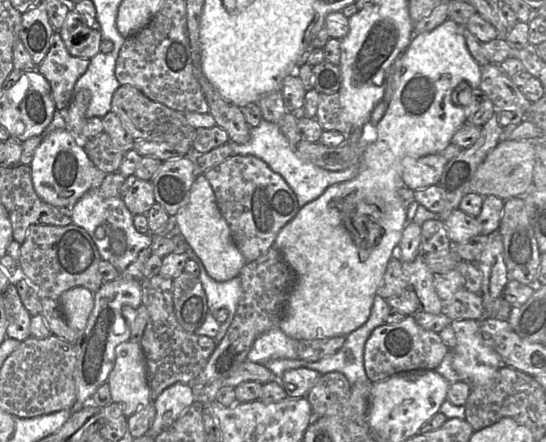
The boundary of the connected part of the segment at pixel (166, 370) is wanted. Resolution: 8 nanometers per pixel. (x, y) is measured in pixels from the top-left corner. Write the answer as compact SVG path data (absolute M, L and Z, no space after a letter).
M160 274L141 278L142 305L149 314L149 319L141 340L147 383L150 390L150 402L153 402L169 386L181 382L190 383L203 371L216 345L214 339L185 331L177 321L172 280Z

